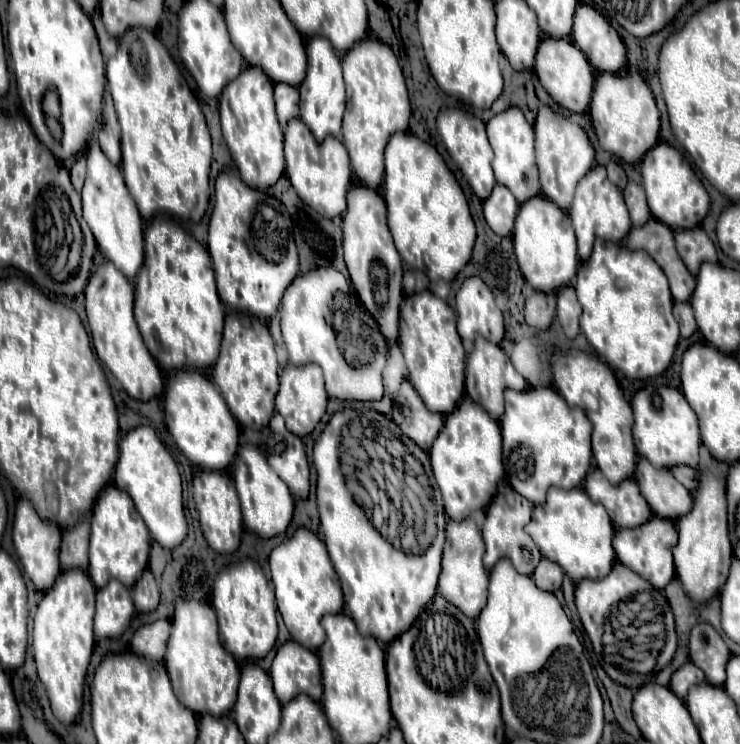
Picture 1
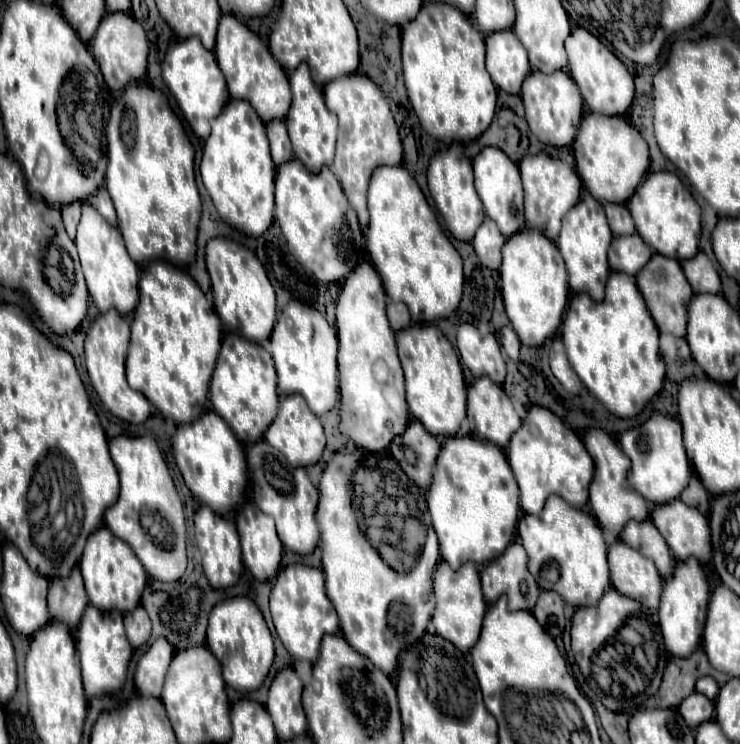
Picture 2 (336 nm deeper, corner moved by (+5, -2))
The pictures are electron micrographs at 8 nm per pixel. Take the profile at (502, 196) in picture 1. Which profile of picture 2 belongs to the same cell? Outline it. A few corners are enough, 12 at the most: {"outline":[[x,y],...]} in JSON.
{"outline":[[491,218],[473,236],[483,266],[497,270],[507,238]]}

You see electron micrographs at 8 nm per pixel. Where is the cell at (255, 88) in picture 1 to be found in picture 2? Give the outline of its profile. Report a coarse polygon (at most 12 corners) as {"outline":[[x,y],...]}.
{"outline":[[245,100],[213,118],[201,178],[249,236],[273,222],[275,164]]}

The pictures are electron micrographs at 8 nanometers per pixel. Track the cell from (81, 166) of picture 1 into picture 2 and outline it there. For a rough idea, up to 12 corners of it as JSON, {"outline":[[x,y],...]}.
{"outline":[[71,202],[61,208],[67,234],[75,238],[81,206]]}

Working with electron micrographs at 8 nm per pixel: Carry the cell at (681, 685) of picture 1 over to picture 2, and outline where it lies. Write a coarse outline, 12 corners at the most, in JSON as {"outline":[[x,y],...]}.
{"outline":[[689,694],[679,714],[695,728],[713,720],[713,700]]}

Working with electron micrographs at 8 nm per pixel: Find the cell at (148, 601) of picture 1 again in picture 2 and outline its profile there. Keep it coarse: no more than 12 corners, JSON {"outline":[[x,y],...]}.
{"outline":[[141,604],[125,614],[133,648],[149,640],[151,622]]}

